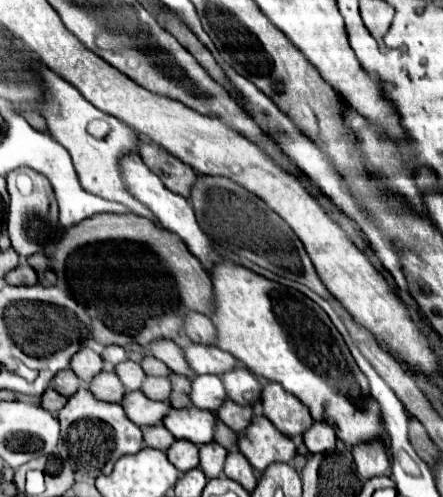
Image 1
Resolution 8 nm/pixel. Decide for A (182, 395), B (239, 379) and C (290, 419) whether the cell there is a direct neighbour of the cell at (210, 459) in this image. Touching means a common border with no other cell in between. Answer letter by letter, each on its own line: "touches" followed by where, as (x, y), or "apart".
A: apart
B: apart
C: apart

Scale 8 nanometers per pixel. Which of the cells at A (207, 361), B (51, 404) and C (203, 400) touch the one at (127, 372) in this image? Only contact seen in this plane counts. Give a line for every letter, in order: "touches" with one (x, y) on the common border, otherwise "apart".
A: apart
B: apart
C: apart

